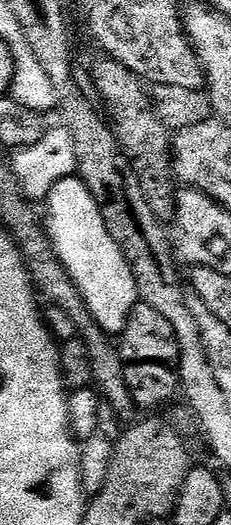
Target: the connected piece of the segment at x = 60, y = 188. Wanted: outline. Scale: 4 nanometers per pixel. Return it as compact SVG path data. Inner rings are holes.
M76 175L57 182L45 200L45 227L58 260L77 286L87 308L103 332L121 334L139 299L136 279L113 242L100 207L83 180Z

